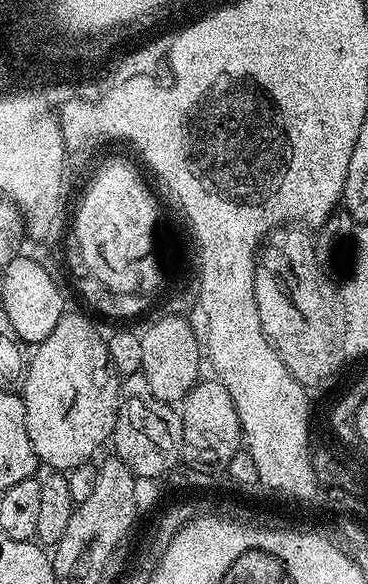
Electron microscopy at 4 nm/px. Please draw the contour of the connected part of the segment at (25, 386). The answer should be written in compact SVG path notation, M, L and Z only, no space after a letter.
M67 311L62 314L60 323L56 323L52 335L48 335L48 339L44 339L29 354L28 364L20 390L20 396L24 403L24 411L26 412L26 430L28 431L28 439L32 443L35 455L38 456L39 462L43 466L51 465L49 468L54 471L69 471L77 467L77 465L87 464L91 460L90 457L102 444L111 440L114 432L114 424L116 423L116 415L118 414L118 398L120 396L120 377L114 372L114 366L110 364L110 356L108 355L108 347L106 346L106 337L98 334L98 329L85 317L82 313L73 313Z

